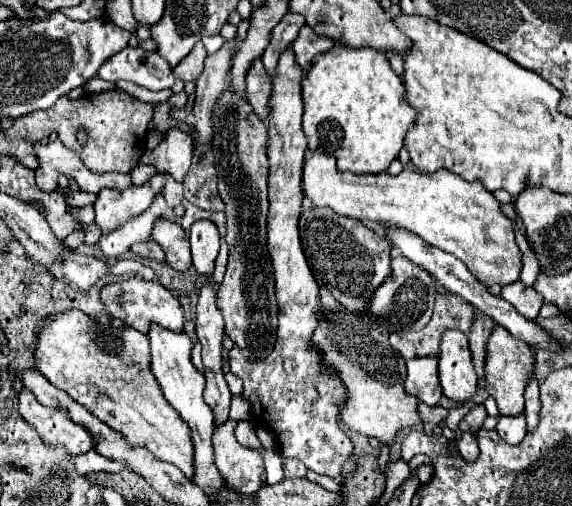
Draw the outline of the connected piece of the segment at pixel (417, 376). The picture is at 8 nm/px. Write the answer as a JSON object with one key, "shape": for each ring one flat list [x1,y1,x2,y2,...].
{"shape":[[416,357,406,361,406,393,424,401,426,405,436,405,442,397,440,383,436,379,436,357]]}

